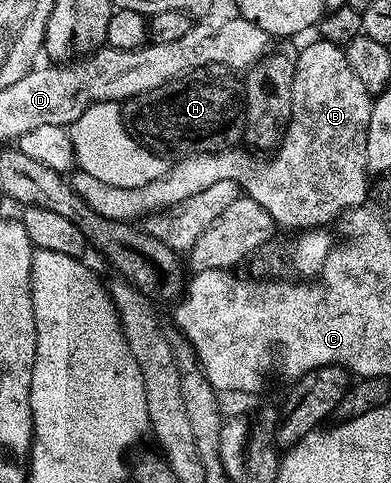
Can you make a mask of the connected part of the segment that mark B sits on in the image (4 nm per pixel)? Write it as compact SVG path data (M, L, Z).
M319 41L299 50L297 71L293 75L293 111L289 119L289 127L283 136L279 148L270 154L268 161L254 161L246 148L236 147L222 149L220 153L193 153L178 158L175 166L168 168L162 177L142 185L139 189L129 189L118 185L106 185L99 179L93 179L88 173L75 171L70 174L69 182L85 203L97 211L97 215L105 215L105 219L138 222L148 215L179 205L189 195L197 195L197 191L205 191L205 187L213 187L213 183L236 181L240 190L251 200L261 203L265 211L275 221L276 226L294 231L306 231L327 227L355 206L359 206L369 192L369 177L363 171L363 155L365 155L365 127L367 127L367 97L363 87L349 66L344 46L334 45L328 41Z

